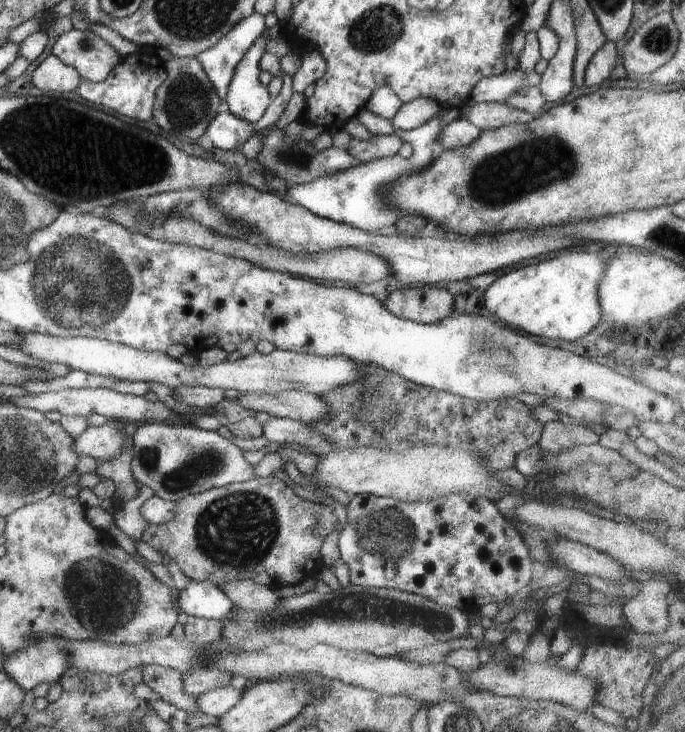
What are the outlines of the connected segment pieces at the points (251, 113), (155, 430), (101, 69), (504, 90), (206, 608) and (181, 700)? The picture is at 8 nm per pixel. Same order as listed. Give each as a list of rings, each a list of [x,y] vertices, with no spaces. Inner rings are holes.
[[[265,33],[255,38],[234,67],[225,94],[225,110],[251,124],[255,124],[271,103],[268,91],[258,82],[260,70],[258,63],[270,39]]]
[[[145,421],[138,424],[132,435],[130,470],[132,478],[142,486],[151,488],[155,497],[165,501],[177,501],[188,495],[221,487],[228,483],[253,479],[252,466],[241,455],[231,441],[221,438],[215,431],[197,429],[191,424],[167,424],[162,421]]]
[[[90,29],[61,34],[51,46],[51,54],[75,68],[81,79],[93,83],[103,81],[120,60],[116,51]]]
[[[519,68],[507,72],[502,71],[499,75],[492,75],[479,80],[471,90],[468,104],[478,104],[484,101],[505,102],[513,92],[525,86],[537,87],[540,74],[535,72],[521,72]]]
[[[209,580],[191,581],[180,590],[178,603],[188,616],[218,620],[234,607],[229,596]]]
[[[156,665],[142,666],[142,682],[156,692],[163,701],[183,710],[188,716],[199,714],[197,697],[186,694],[182,688],[184,674]]]

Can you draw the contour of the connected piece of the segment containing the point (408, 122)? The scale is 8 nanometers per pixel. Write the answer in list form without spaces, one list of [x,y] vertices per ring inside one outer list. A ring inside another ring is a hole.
[[[419,98],[403,103],[390,122],[395,129],[410,130],[439,115],[439,111],[440,108],[435,102]]]

